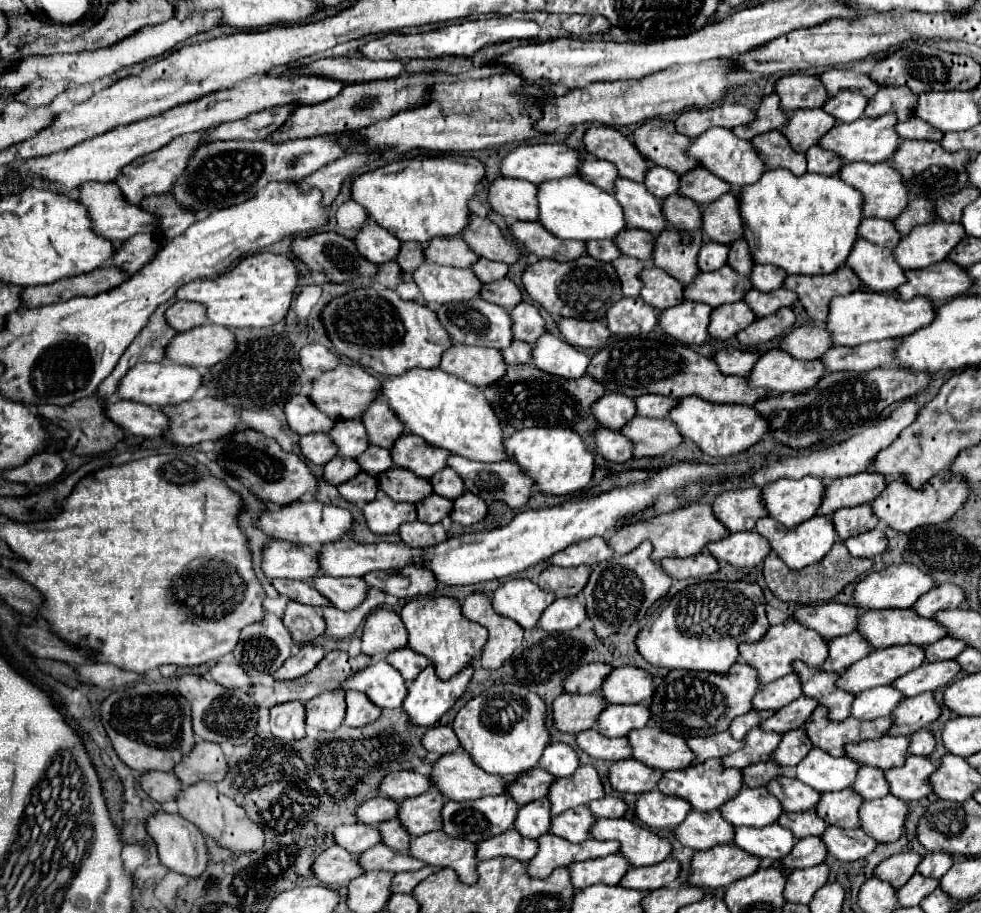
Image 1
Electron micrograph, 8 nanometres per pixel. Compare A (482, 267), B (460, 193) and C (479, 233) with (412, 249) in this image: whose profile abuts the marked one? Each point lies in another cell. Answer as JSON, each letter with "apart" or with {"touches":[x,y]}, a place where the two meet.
{"A":"apart","B":{"touches":[414,241]},"C":"apart"}

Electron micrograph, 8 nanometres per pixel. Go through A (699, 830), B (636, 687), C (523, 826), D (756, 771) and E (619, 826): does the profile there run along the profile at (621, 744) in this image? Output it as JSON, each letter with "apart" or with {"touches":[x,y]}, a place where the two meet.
{"A":"apart","B":"apart","C":"apart","D":"apart","E":"apart"}

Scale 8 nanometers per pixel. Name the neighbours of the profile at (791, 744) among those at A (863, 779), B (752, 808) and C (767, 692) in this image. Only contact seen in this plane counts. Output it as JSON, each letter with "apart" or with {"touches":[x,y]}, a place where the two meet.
{"A":"apart","B":"apart","C":"apart"}

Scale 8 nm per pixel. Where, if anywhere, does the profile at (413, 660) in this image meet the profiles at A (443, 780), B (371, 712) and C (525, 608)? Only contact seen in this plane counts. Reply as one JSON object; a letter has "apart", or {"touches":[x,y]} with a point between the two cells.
{"A":"apart","B":"apart","C":"apart"}

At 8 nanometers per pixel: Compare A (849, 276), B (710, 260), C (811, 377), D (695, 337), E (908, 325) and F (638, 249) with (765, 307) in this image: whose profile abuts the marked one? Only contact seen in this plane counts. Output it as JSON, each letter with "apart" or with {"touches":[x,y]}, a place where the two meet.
{"A":{"touches":[793,292]},"B":"apart","C":"apart","D":"apart","E":"apart","F":"apart"}

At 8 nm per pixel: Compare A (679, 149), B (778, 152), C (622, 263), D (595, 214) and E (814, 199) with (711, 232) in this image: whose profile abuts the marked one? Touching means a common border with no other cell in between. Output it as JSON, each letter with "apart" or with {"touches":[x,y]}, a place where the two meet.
{"A":"apart","B":"apart","C":"apart","D":"apart","E":{"touches":[740,214]}}

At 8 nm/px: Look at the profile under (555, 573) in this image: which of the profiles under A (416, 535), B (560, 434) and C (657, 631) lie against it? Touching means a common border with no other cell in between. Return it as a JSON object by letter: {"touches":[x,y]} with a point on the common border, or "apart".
{"A":"apart","B":"apart","C":"apart"}

